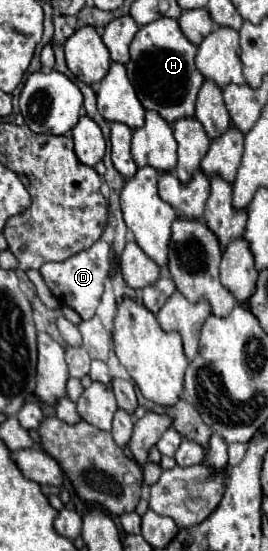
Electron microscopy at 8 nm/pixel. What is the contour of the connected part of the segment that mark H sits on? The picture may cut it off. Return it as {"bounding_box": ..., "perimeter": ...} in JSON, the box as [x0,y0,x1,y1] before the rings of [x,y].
{"bounding_box":[126,17,204,123],"perimeter":[[[160,17],[138,29],[130,43],[130,61],[126,63],[126,69],[144,109],[158,111],[170,123],[182,117],[194,117],[196,95],[204,83],[202,73],[194,65],[194,55],[196,45],[184,37],[176,19]]]}

